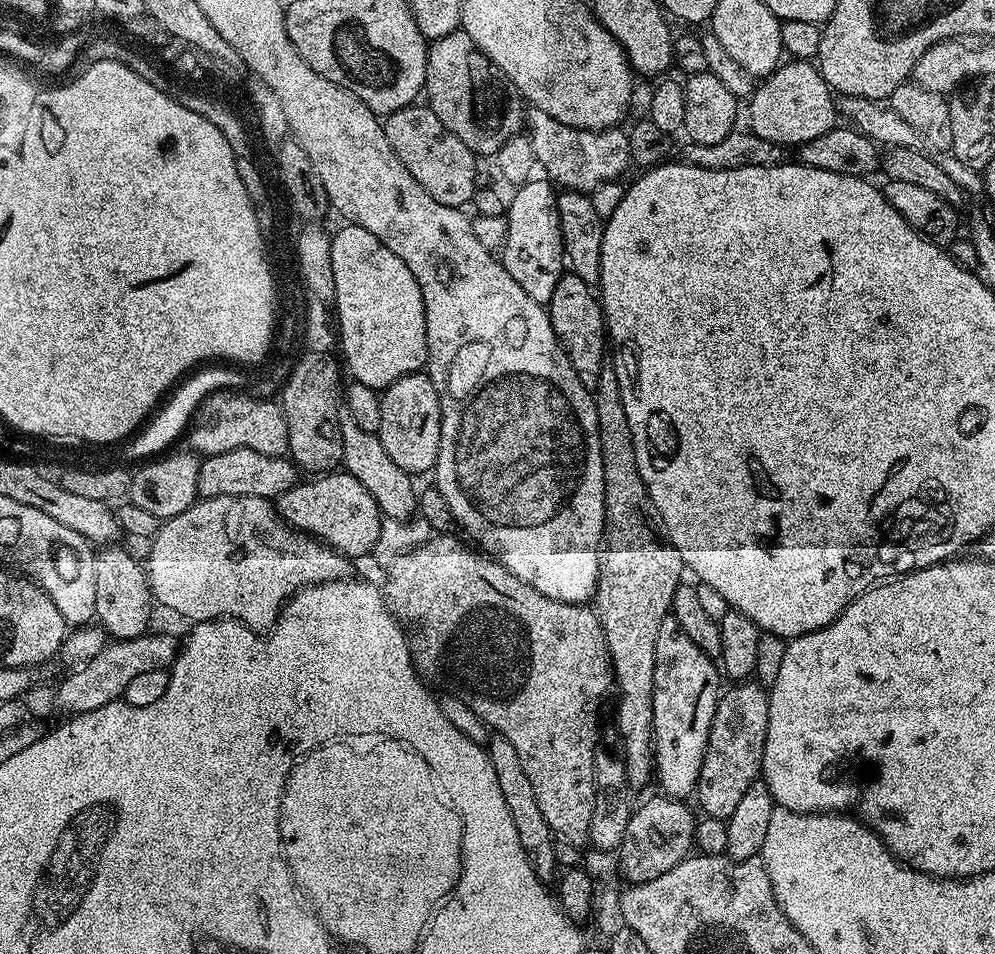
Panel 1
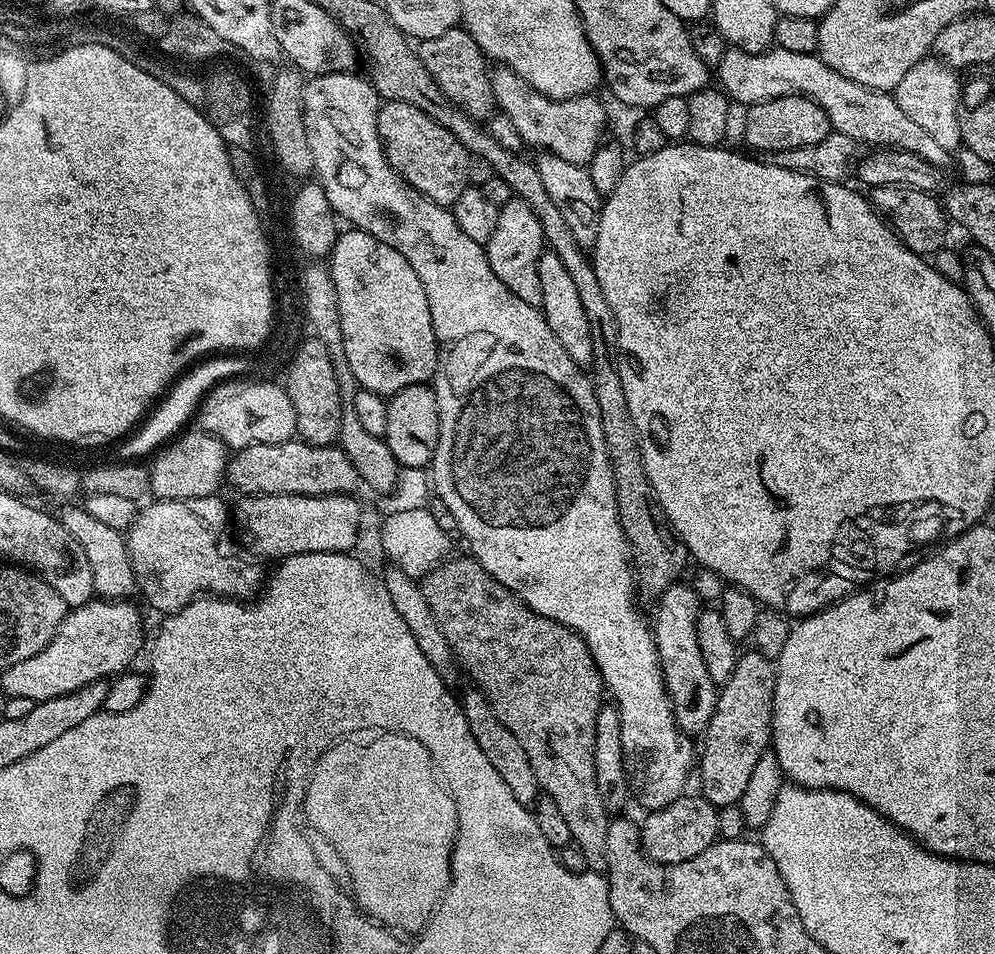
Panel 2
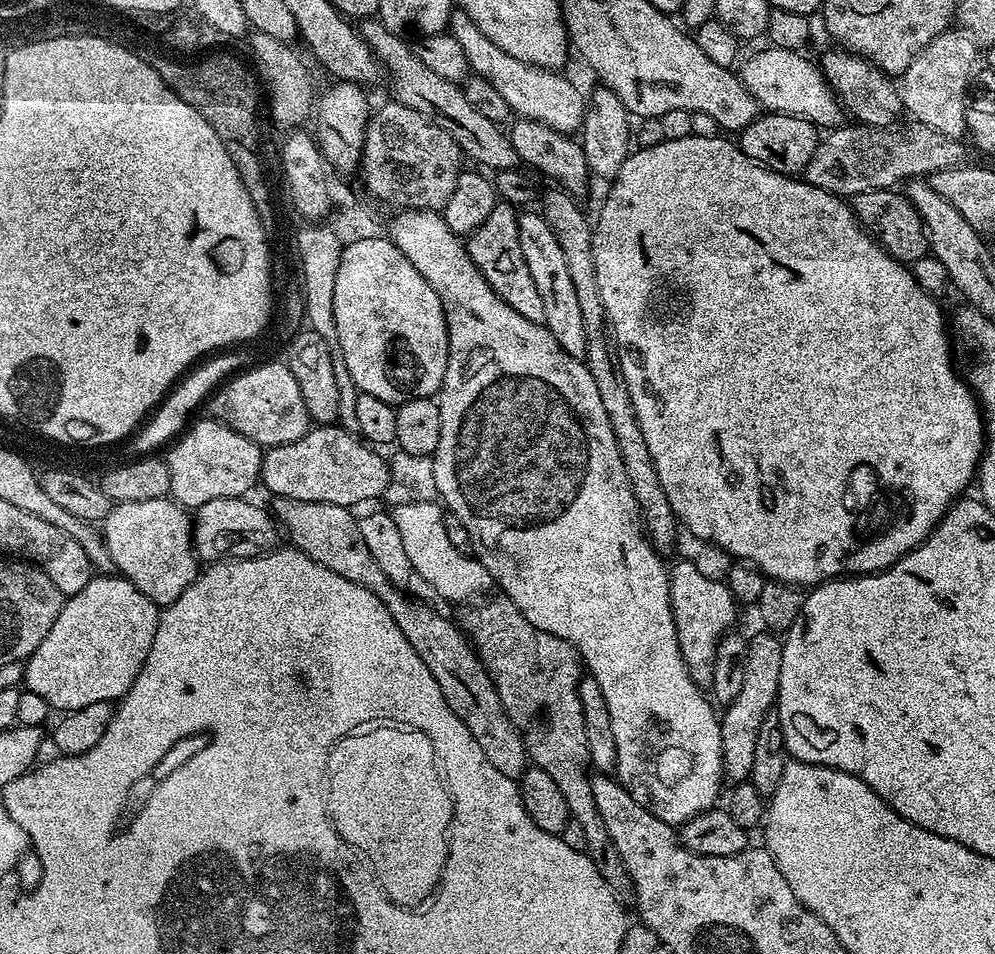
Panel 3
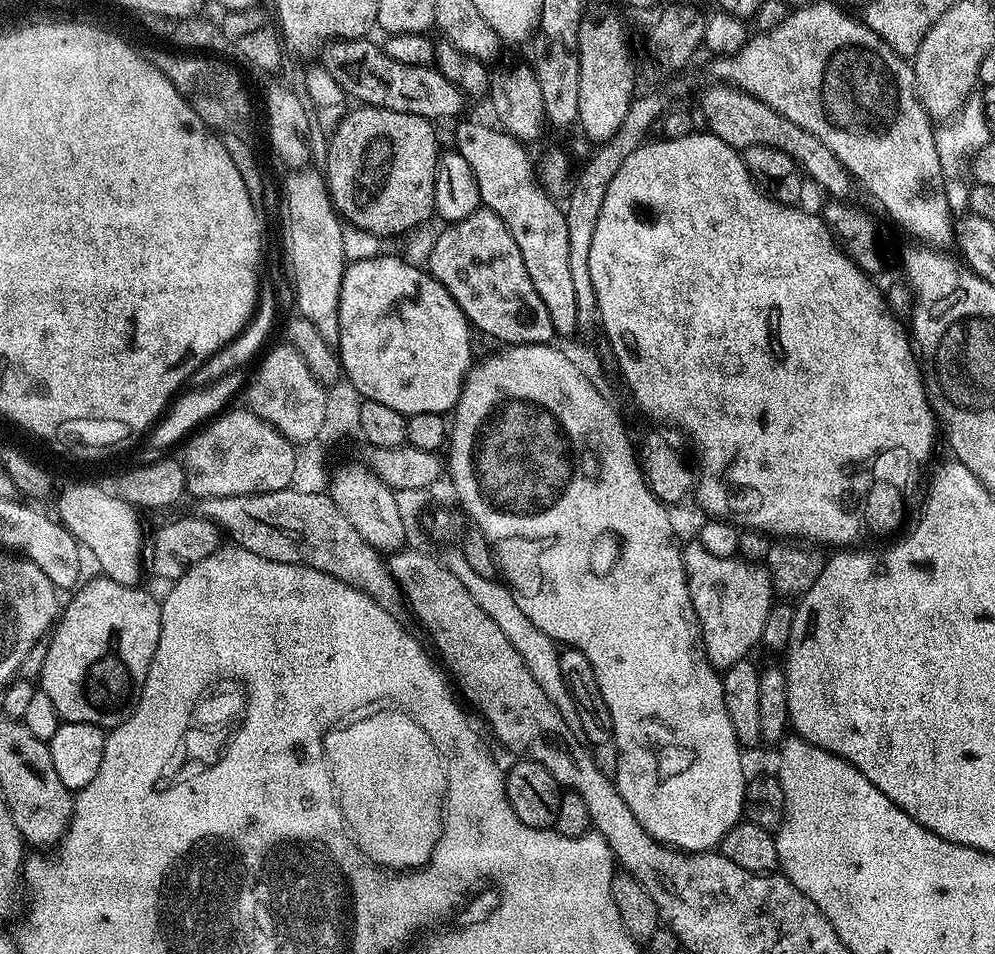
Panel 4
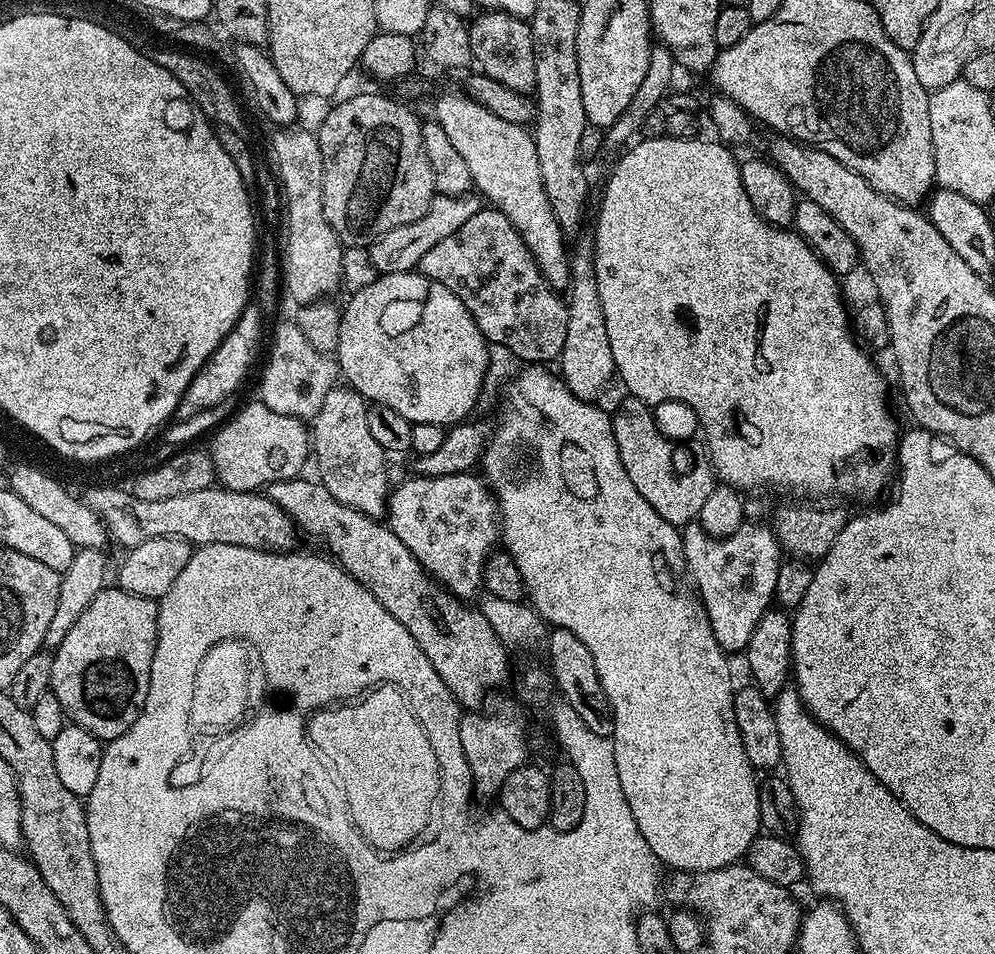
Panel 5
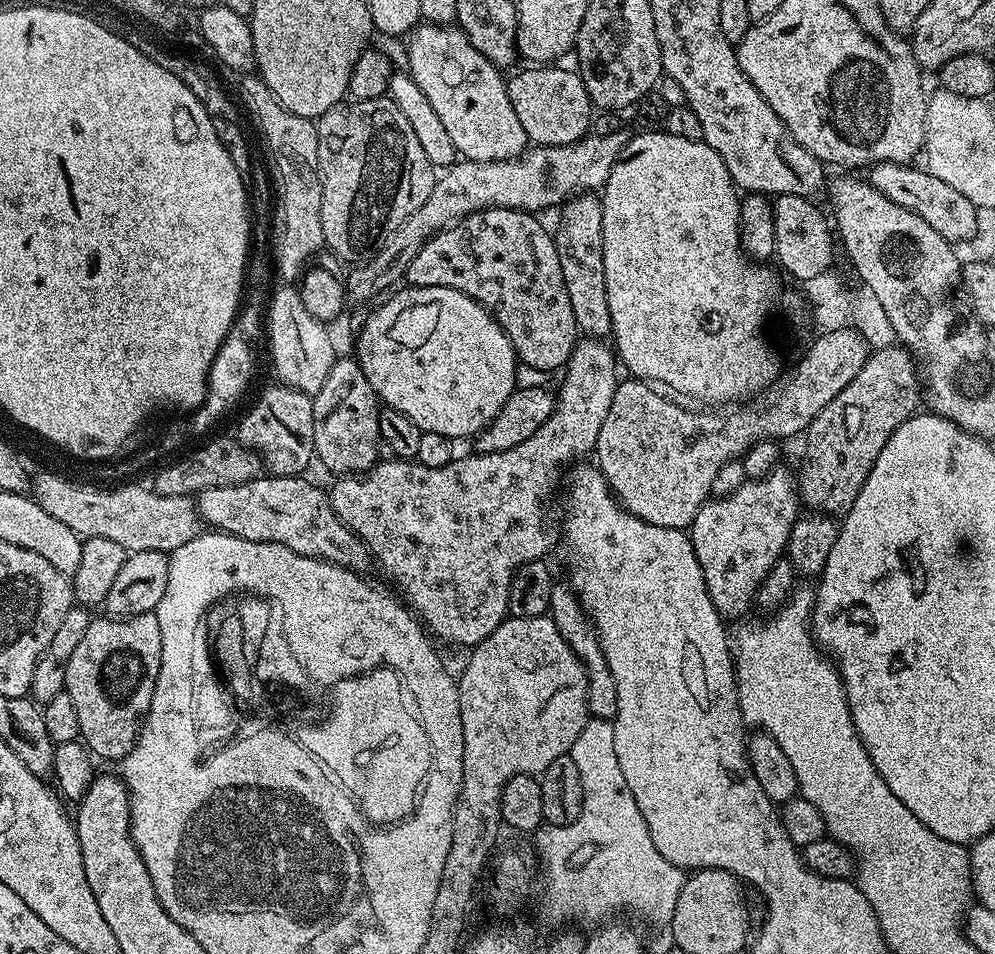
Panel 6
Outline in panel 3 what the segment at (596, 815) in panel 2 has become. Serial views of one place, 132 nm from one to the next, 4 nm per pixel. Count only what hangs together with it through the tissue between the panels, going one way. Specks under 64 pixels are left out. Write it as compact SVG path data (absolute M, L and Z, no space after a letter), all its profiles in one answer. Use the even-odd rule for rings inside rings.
M496 594L493 600L480 604L477 608L468 608L464 612L463 631L471 645L476 649L476 655L484 664L484 669L490 674L494 686L498 690L498 698L513 724L520 729L525 744L528 745L528 758L535 767L546 770L554 782L558 782L558 790L562 790L566 798L569 817L578 822L586 830L586 849L588 857L598 866L598 874L606 878L612 891L621 898L633 895L632 879L626 866L620 863L618 850L612 845L610 834L598 814L598 802L594 802L592 776L588 762L588 747L586 746L586 722L582 718L582 702L578 698L578 686L582 675L582 657L574 645L550 634L546 630L538 630L518 606L503 594Z

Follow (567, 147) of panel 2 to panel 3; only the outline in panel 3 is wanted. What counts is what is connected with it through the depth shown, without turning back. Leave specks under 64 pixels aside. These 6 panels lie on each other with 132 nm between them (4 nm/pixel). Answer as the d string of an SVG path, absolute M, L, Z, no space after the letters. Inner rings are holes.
M454 10L448 19L447 31L456 39L458 46L468 59L469 69L475 75L486 78L502 98L506 98L506 106L521 120L542 122L554 130L565 134L576 134L580 125L584 123L584 110L586 107L585 93L580 93L566 77L560 76L559 71L546 68L536 68L526 62L518 62L514 54L506 54L502 46L494 46L482 30L465 12Z

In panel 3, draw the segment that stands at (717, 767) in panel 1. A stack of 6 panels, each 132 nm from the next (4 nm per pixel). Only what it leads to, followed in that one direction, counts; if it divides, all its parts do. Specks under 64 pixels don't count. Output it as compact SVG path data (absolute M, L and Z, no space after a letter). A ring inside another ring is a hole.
M761 631L747 637L746 678L742 681L742 690L738 690L738 698L727 704L719 717L722 738L720 771L723 779L728 782L744 782L751 777L754 766L754 742L758 738L758 730L762 730L766 714L773 711L776 695L780 689L784 642L773 631Z

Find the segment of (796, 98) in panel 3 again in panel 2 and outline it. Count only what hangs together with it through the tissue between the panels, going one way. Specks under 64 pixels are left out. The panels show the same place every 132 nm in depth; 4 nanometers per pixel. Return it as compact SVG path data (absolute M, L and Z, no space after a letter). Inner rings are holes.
M775 46L766 52L744 52L741 48L729 47L722 54L722 62L714 69L714 76L715 79L716 76L720 79L719 87L729 101L736 103L737 100L738 103L744 104L743 106L760 104L764 100L783 96L809 96L818 106L822 106L822 110L830 118L833 129L846 134L855 140L857 145L876 144L872 146L891 146L902 152L914 152L941 170L947 169L947 164L954 159L953 153L948 152L946 146L941 146L931 134L926 134L926 130L922 130L918 122L902 114L902 106L898 106L895 95L880 92L877 88L867 88L858 82L850 82L850 78L842 78L842 74L830 70L830 66L826 66L826 62L822 62L819 55L794 54L791 50L782 50Z

